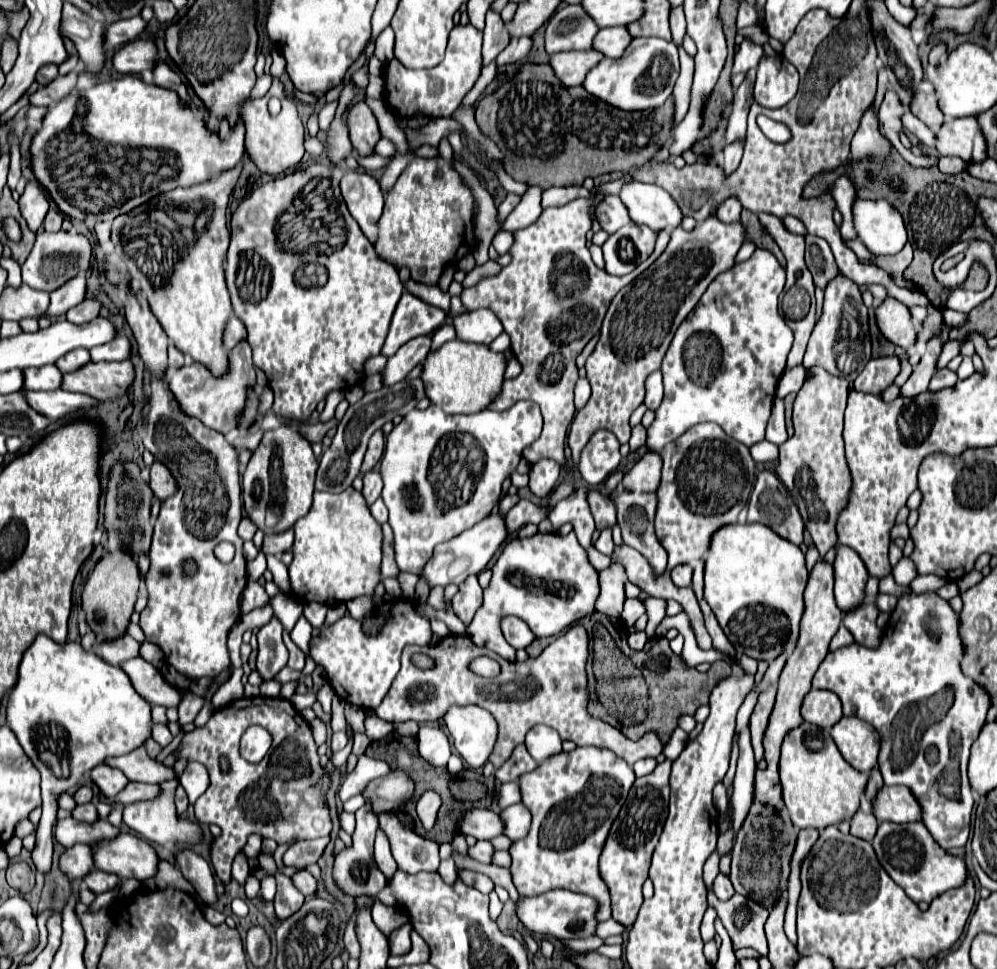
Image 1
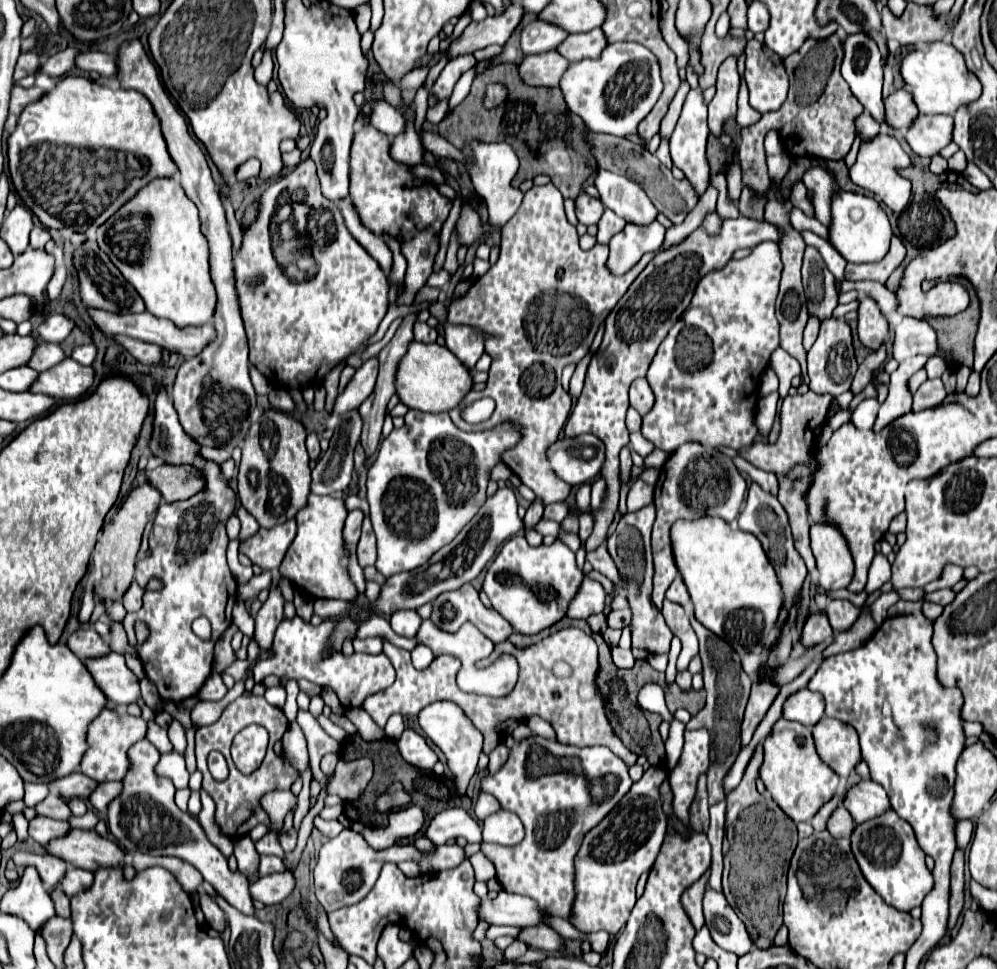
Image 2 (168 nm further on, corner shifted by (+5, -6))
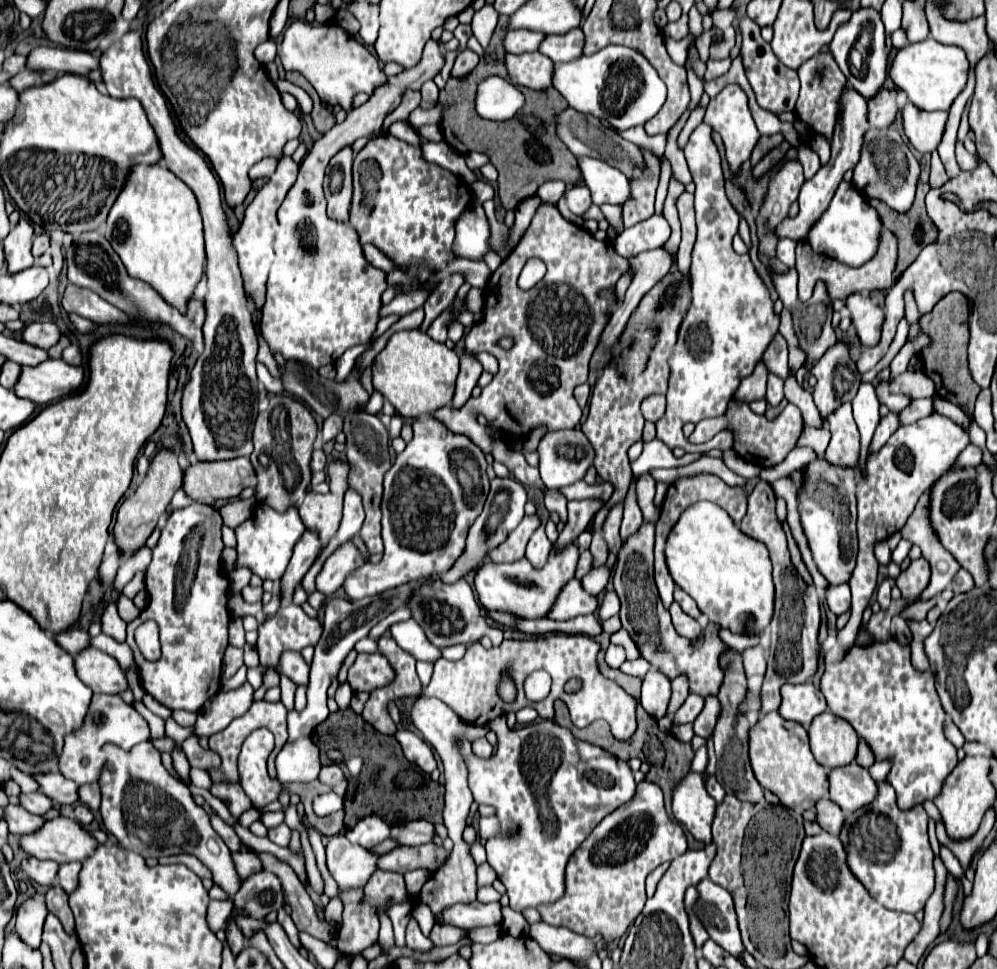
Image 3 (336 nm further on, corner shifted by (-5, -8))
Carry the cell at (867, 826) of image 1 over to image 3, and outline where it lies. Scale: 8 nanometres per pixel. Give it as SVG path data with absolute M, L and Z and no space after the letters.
M820 798L814 810L816 810L816 822L820 824L820 828L826 830L828 834L838 836L838 830L842 828L844 812L838 810L838 806L834 806L834 802L830 802L828 798Z

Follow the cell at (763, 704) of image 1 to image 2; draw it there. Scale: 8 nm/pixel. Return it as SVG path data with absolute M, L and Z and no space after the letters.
M760 742L748 762L748 768L744 772L740 786L728 796L722 886L724 886L724 896L726 896L728 904L732 904L736 914L740 918L744 918L744 924L746 924L750 936L754 936L754 942L762 948L770 948L772 936L776 936L778 928L782 926L782 902L786 896L786 872L788 872L792 852L798 842L798 834L796 834L796 824L776 806L776 802L770 796L764 796L756 790L756 778L758 778L758 770L762 766L762 760L764 760L764 748Z

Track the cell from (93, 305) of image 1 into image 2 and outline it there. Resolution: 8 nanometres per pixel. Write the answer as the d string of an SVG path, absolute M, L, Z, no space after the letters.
M52 314L44 320L44 324L40 324L38 328L38 336L44 342L64 342L68 338L68 334L74 328L74 320L64 316L64 314Z

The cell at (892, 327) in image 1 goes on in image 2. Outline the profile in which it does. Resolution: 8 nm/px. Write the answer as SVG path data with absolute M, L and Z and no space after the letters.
M862 298L858 308L858 336L864 346L878 350L882 344L886 344L890 336L890 326L886 316L880 312L876 300Z

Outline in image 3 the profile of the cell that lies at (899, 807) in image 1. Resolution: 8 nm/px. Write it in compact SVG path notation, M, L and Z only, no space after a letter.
M856 762L830 770L828 786L830 800L836 802L844 812L866 806L866 802L872 802L876 794L876 782L868 774L868 770Z

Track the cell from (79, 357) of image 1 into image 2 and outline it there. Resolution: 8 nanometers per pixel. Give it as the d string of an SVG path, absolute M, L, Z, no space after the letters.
M44 344L44 348L40 348L40 352L36 352L36 356L32 356L30 368L44 372L44 370L50 370L56 364L60 364L64 358L66 358L66 354L60 348L60 344Z

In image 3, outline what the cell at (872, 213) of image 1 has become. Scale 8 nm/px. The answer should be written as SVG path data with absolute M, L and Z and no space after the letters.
M842 182L834 192L824 214L808 230L806 240L818 254L824 254L848 266L862 266L876 254L880 230L882 230L882 220L878 212L860 196L858 190L854 190L854 186Z

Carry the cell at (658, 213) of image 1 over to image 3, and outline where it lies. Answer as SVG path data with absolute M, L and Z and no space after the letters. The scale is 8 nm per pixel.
M580 156L578 168L580 168L584 184L590 190L592 202L596 206L626 202L630 184L628 184L628 178L618 168L610 166L604 160L590 158L590 156Z

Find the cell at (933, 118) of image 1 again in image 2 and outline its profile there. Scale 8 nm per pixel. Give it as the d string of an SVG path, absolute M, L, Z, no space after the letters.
M904 88L892 92L884 100L884 104L886 104L886 120L888 120L888 124L898 128L898 130L908 130L914 124L916 116L920 114L916 102L912 100L912 94L908 90L904 90Z

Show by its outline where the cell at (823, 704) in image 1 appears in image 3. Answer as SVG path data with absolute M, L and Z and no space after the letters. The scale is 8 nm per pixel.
M784 684L780 688L782 704L778 708L784 720L810 726L812 718L826 710L826 700L814 684Z

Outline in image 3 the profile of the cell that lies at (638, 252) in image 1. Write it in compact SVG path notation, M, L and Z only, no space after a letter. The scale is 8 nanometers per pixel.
M652 214L648 220L638 222L632 228L626 228L614 242L614 250L622 258L630 258L634 254L660 248L670 238L670 224L664 216Z

